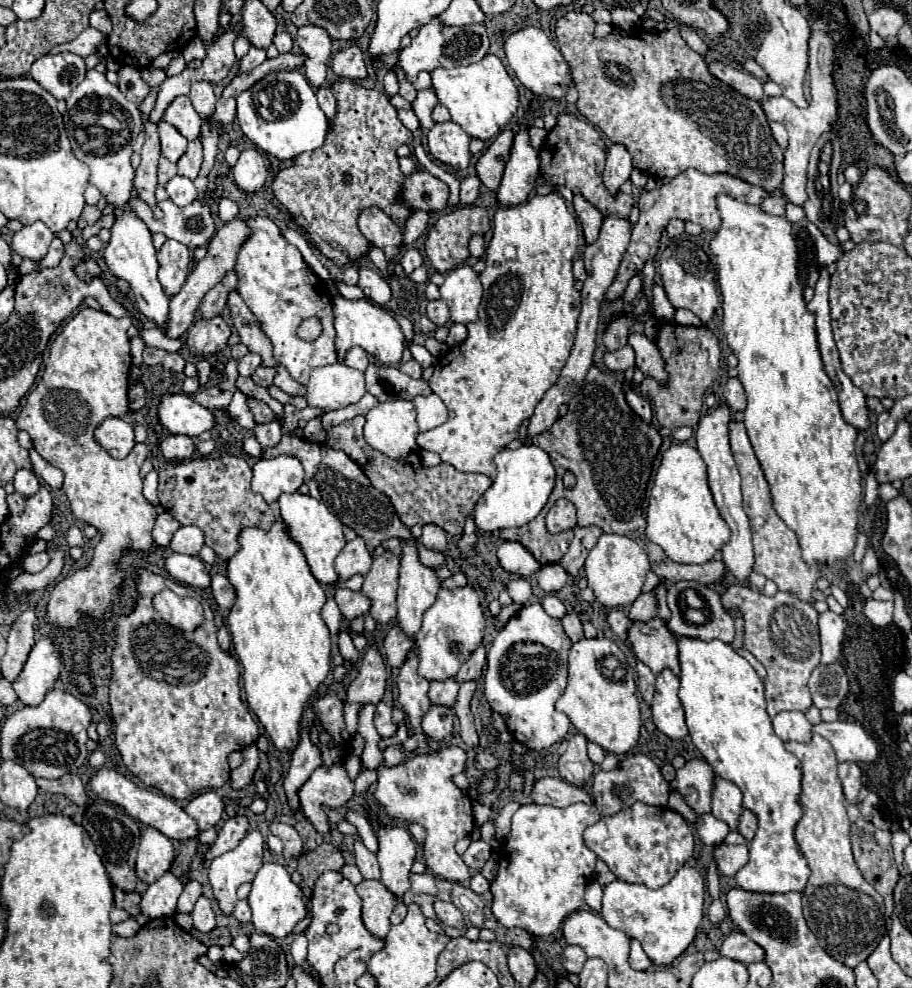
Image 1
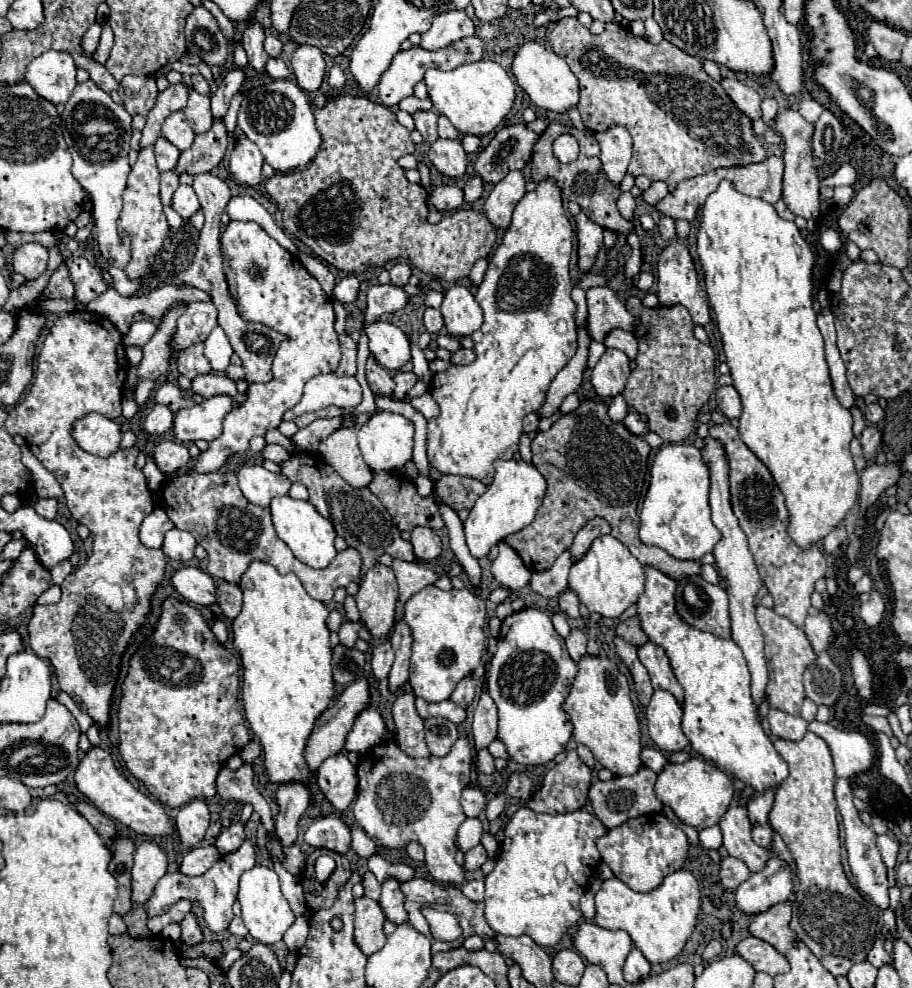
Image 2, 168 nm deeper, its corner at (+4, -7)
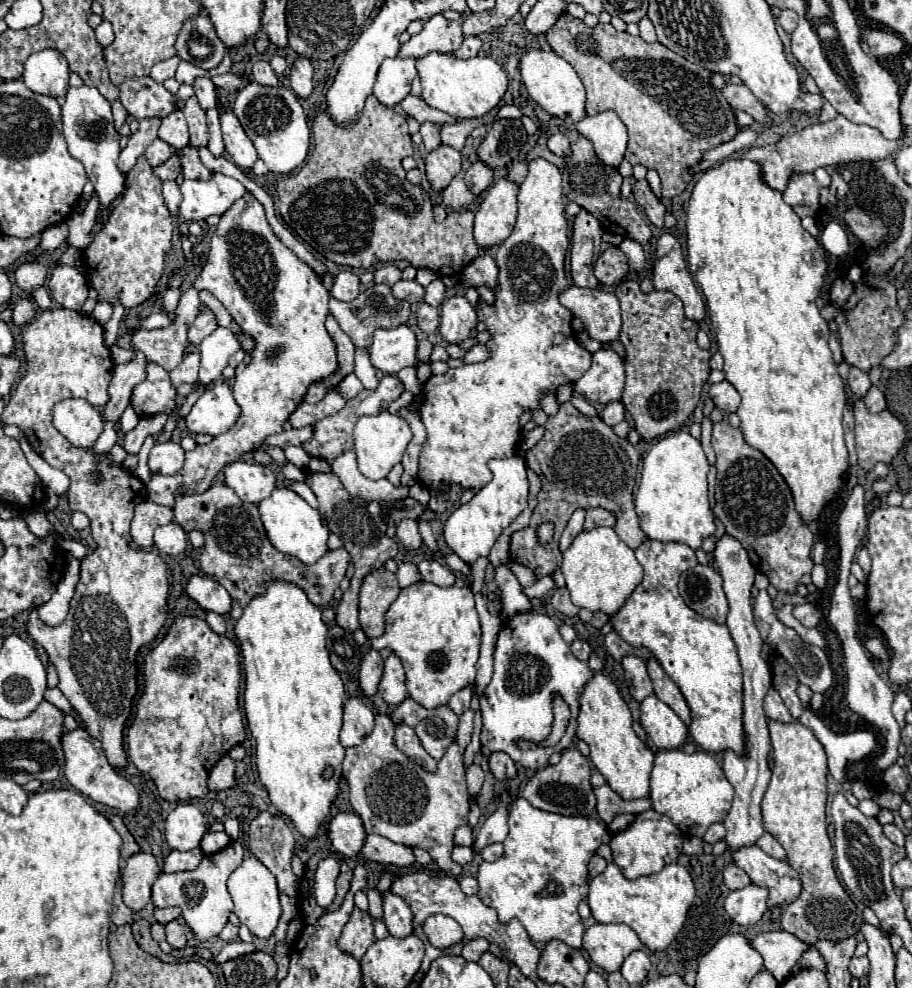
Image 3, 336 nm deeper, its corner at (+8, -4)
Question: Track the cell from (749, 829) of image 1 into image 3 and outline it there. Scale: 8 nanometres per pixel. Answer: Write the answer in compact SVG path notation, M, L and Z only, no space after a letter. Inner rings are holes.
M763 833L763 835L757 839L757 845L759 845L763 851L767 851L767 855L771 855L771 857L775 857L775 859L785 859L783 847L779 845L779 841L777 841L771 833Z

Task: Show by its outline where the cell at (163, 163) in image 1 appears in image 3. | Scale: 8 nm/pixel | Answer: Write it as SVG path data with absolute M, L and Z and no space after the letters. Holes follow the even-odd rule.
M165 181L163 183L163 197L165 197L165 205L169 207L171 215L175 217L177 215L177 209L179 209L179 203L181 203L179 185L175 181Z

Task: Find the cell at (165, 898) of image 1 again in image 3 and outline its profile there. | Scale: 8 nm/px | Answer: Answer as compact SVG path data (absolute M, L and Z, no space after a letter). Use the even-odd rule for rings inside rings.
M231 841L227 849L205 855L201 865L193 871L161 873L153 883L153 897L151 897L153 905L155 907L173 907L173 905L181 907L185 923L201 941L219 935L233 911L233 901L227 891L227 879L241 865L243 855L245 855L243 845L239 841Z

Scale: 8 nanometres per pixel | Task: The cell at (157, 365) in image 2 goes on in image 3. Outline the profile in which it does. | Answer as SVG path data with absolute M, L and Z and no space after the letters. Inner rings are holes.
M135 351L135 357L129 363L115 365L109 385L109 403L105 405L103 415L107 421L117 421L125 407L131 403L135 385L139 385L147 377L147 363L149 359L141 351Z

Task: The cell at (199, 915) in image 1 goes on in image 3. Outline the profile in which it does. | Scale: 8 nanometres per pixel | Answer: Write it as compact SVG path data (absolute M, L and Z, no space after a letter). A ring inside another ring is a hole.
M171 921L165 925L165 933L167 933L167 941L173 949L181 949L187 945L187 937L185 937L185 931L183 927L177 923L177 921Z

